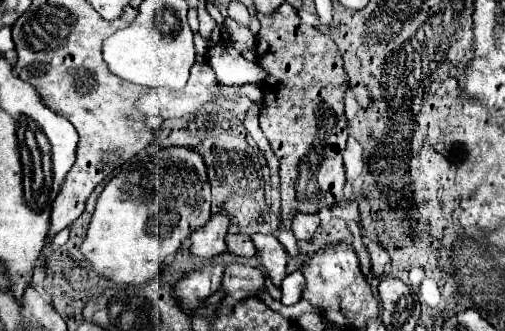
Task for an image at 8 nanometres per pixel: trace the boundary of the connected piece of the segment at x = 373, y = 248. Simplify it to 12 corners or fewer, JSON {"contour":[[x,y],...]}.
{"contour":[[369,242],[371,274],[383,276],[389,264],[387,250]]}

